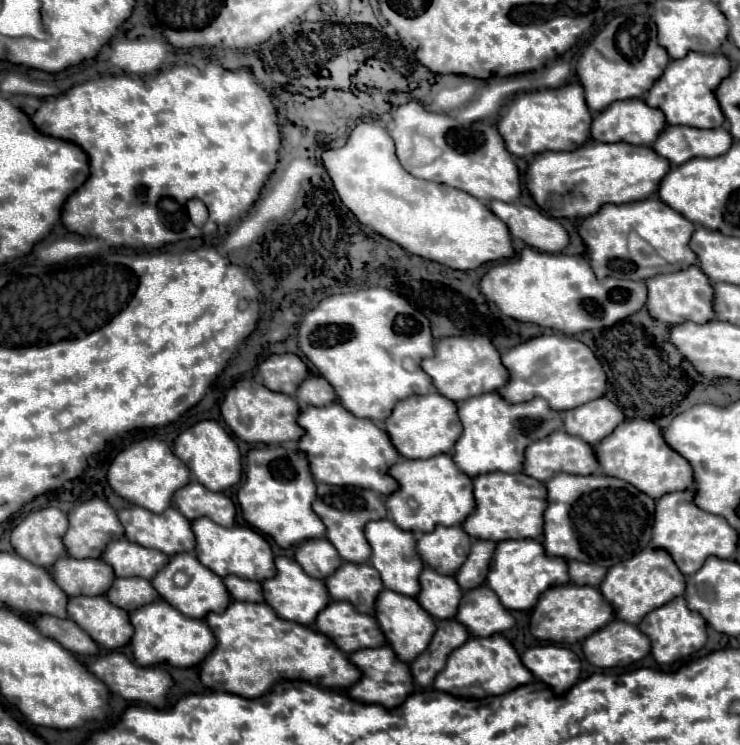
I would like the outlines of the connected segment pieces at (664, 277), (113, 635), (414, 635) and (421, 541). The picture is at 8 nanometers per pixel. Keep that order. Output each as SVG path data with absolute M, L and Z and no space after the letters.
M694 264L686 270L680 272L670 272L670 274L658 274L646 280L646 288L648 288L648 300L646 300L646 308L648 314L654 320L666 322L670 326L674 324L682 324L682 322L708 322L714 318L714 310L712 310L712 284L708 280L708 276Z
M76 596L68 600L68 618L106 650L118 650L128 644L134 628L130 628L126 616L106 596Z
M382 590L376 598L374 604L374 618L380 624L382 634L386 636L386 642L392 646L394 654L398 660L410 664L410 660L414 660L414 656L418 656L420 652L424 652L428 648L428 642L434 636L434 618L416 602L416 598L404 596L404 594L396 594L392 590Z
M460 526L436 528L434 532L420 534L416 542L416 550L422 562L444 576L456 576L468 558L470 548L472 540L466 536L466 532L462 532Z

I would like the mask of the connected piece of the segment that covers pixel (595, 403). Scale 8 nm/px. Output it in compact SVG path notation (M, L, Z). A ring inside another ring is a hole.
M596 398L588 404L564 412L564 430L582 438L590 446L596 446L622 422L622 410L606 398Z

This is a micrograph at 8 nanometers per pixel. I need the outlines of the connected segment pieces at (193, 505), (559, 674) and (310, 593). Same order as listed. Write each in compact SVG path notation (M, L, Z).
M192 480L174 494L174 506L188 518L196 520L200 516L212 518L220 526L232 526L236 508L230 498L220 492L206 490L200 482Z
M534 646L522 654L522 664L544 684L548 684L554 694L564 694L578 682L580 660L564 646Z
M278 556L274 560L276 564L276 576L268 578L262 582L262 592L264 592L264 602L282 618L290 622L298 622L304 626L314 624L318 612L330 602L330 596L326 596L326 586L322 580L314 580L306 576L302 566L296 560L290 560L286 556Z

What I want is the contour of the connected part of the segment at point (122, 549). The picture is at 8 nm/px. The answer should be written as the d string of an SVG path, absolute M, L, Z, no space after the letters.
M122 538L110 542L100 560L114 568L114 576L140 576L150 580L150 576L154 576L154 572L166 564L168 556Z

